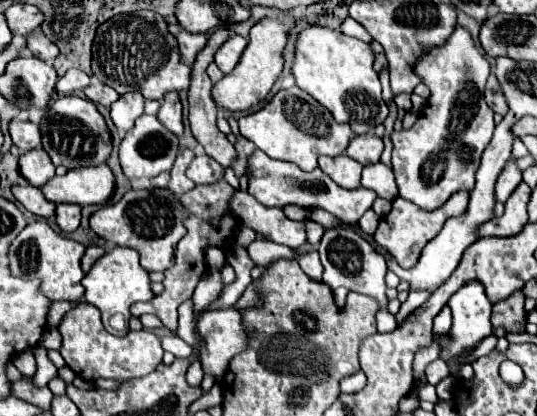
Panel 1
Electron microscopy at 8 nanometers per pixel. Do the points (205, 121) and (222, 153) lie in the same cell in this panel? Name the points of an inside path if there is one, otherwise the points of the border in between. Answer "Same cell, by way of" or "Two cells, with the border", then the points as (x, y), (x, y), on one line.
Same cell, by way of (212, 137)

